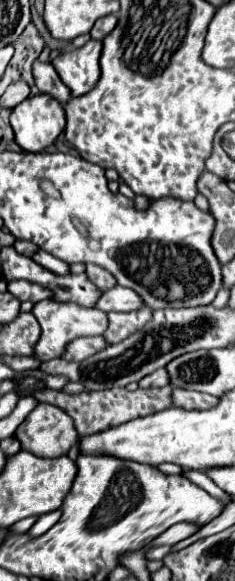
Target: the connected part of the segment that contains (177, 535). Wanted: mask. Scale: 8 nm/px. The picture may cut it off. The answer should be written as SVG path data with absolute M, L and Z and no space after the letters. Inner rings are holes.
M186 522L176 524L176 526L172 526L172 530L160 534L160 538L156 538L156 542L152 542L152 546L162 546L162 544L170 544L172 546L172 544L178 544L178 542L190 538L192 534L196 534L198 530L200 530L200 526L196 526L196 524L186 524Z

